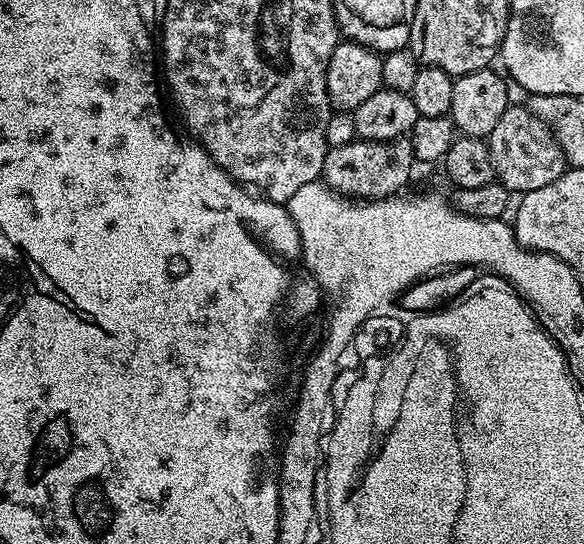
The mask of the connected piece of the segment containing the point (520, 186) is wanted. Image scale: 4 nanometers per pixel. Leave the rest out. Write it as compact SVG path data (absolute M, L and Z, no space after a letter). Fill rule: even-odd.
M510 106L498 118L498 126L486 138L488 149L494 161L494 170L496 171L496 180L508 189L512 194L523 194L530 190L542 190L542 186L550 186L566 170L566 161L564 151L560 149L560 144L556 141L556 136L546 122L542 122L526 106Z

